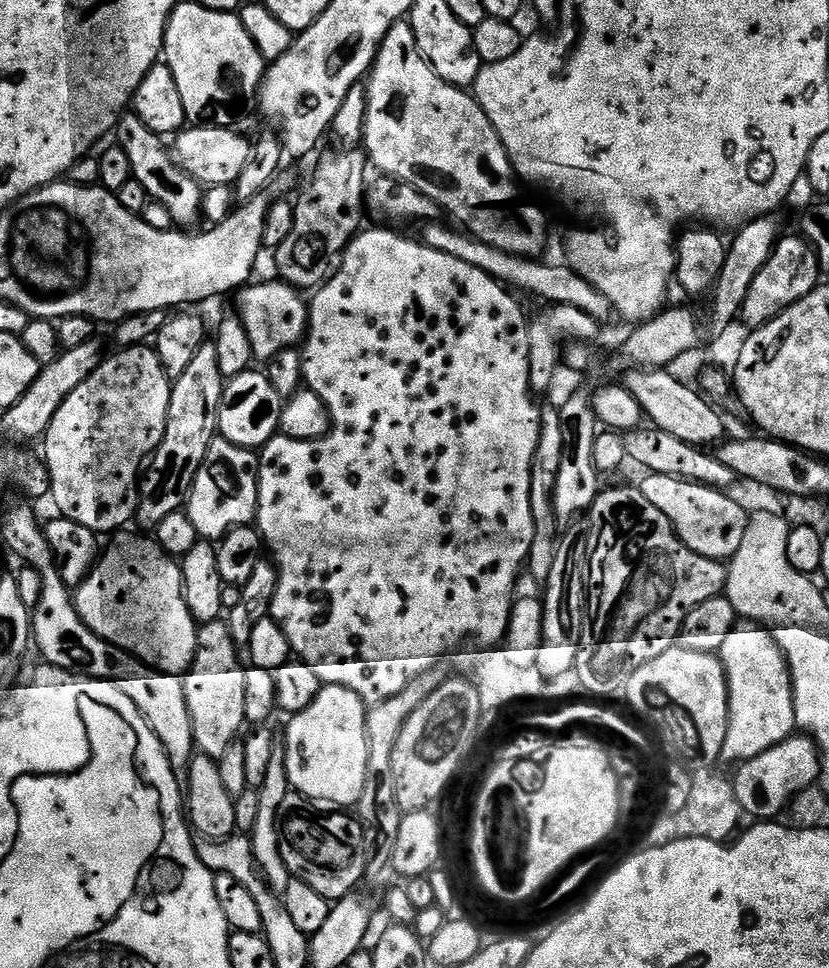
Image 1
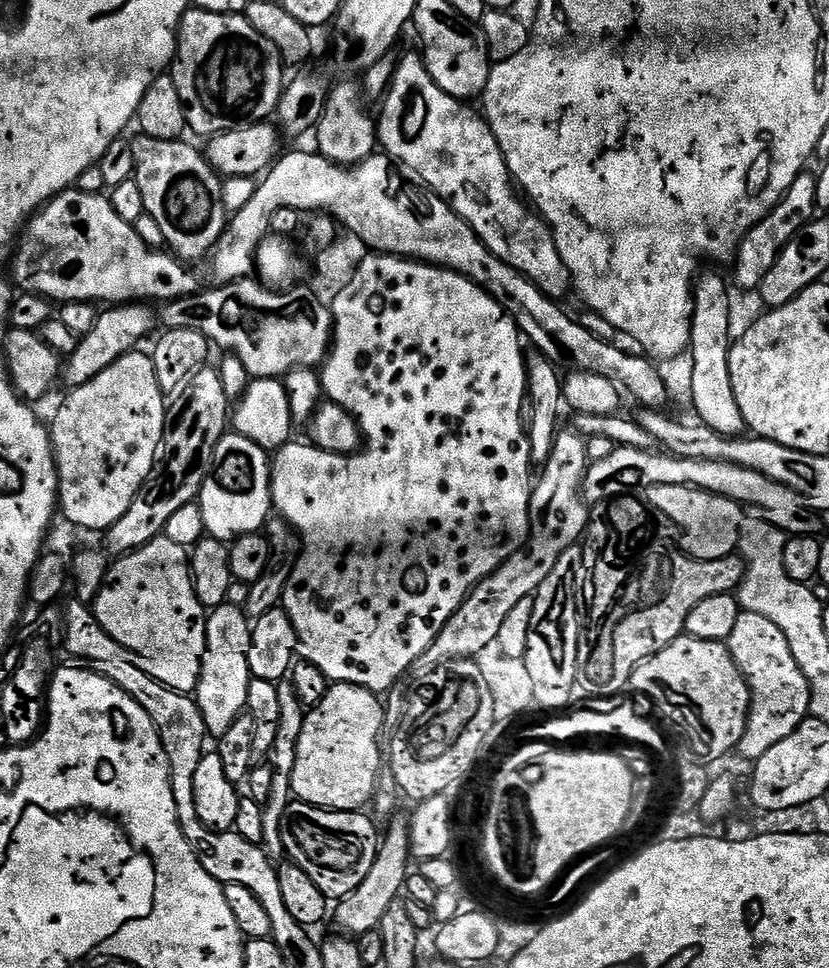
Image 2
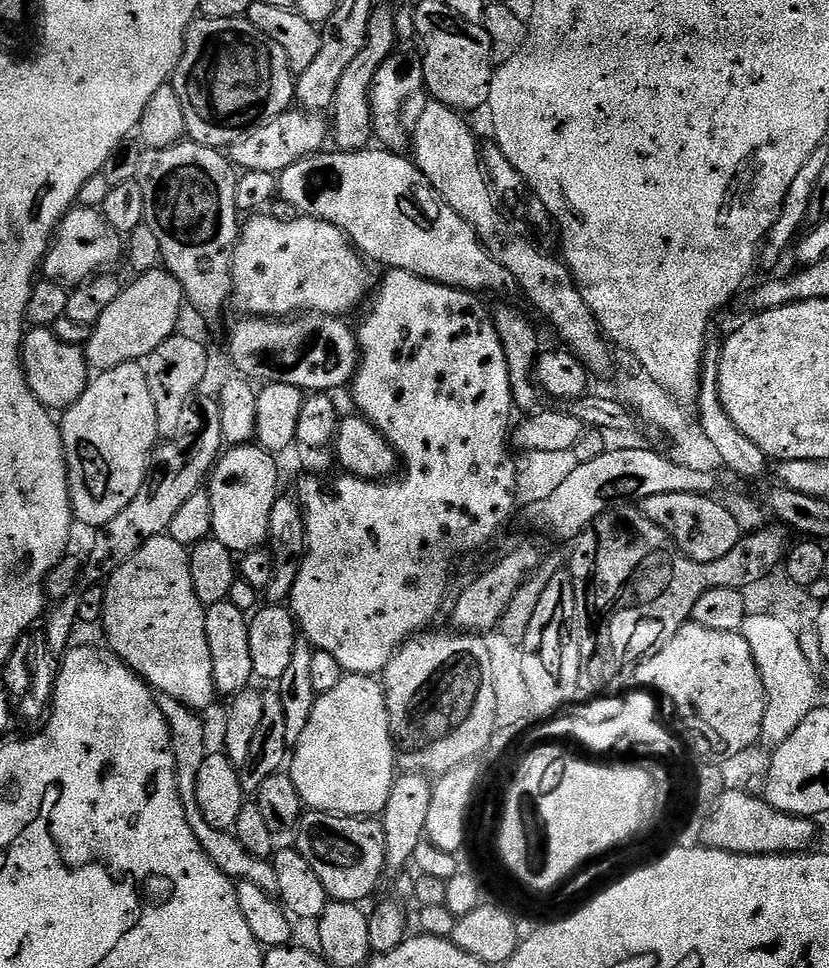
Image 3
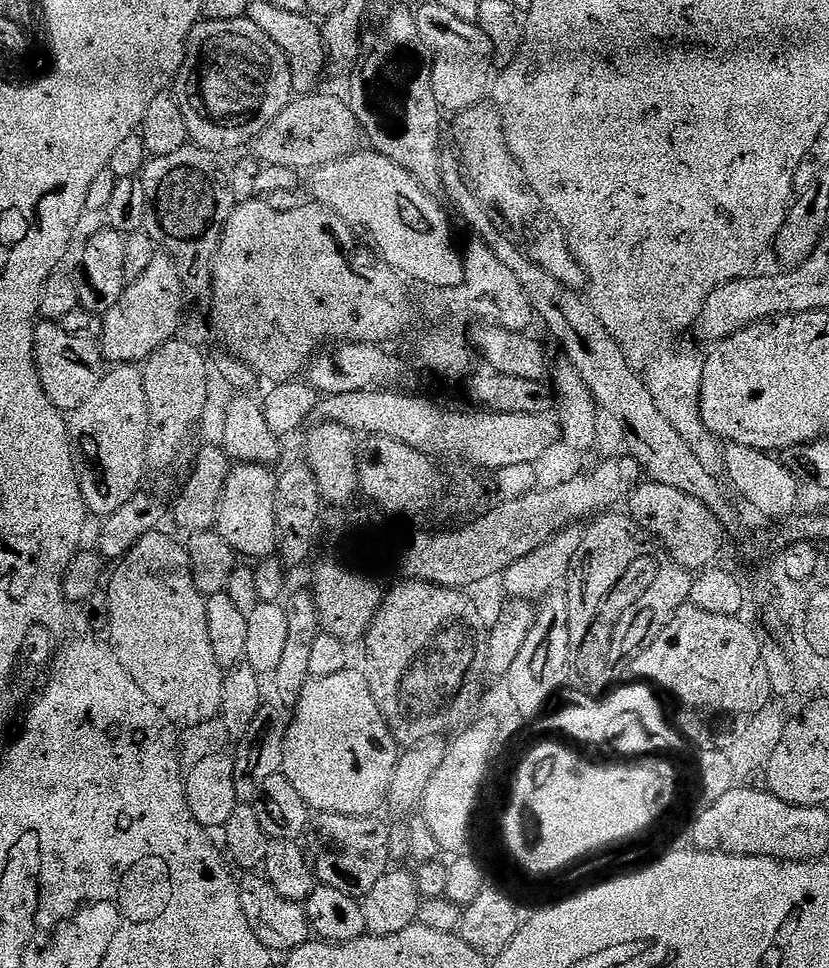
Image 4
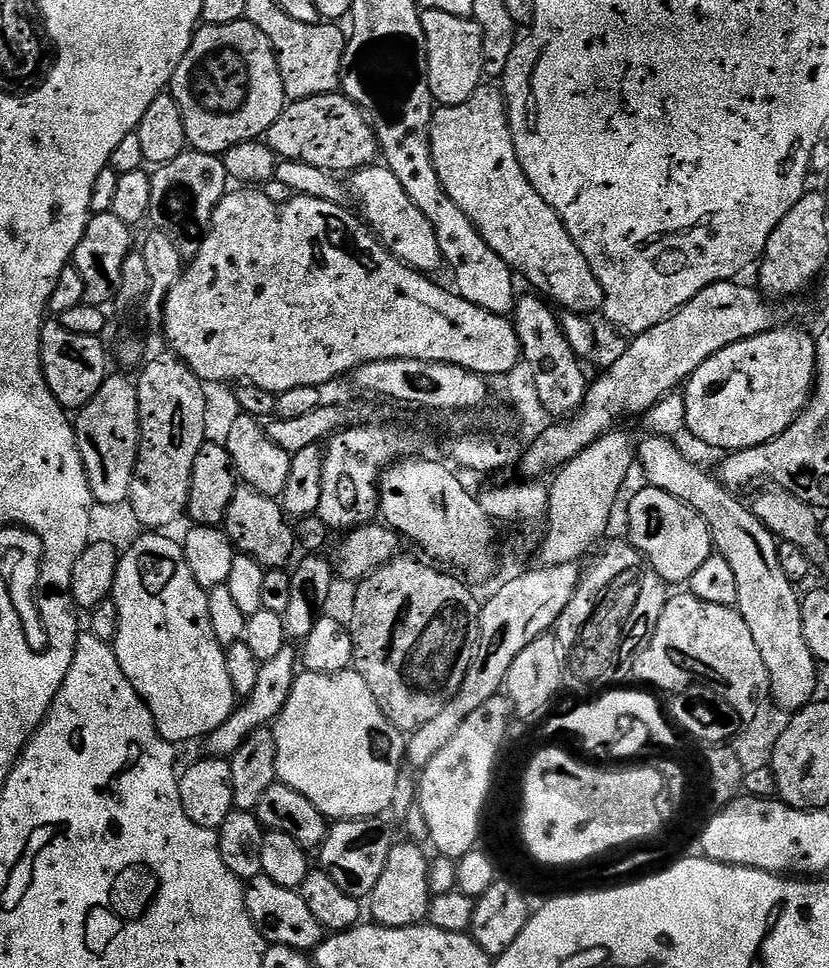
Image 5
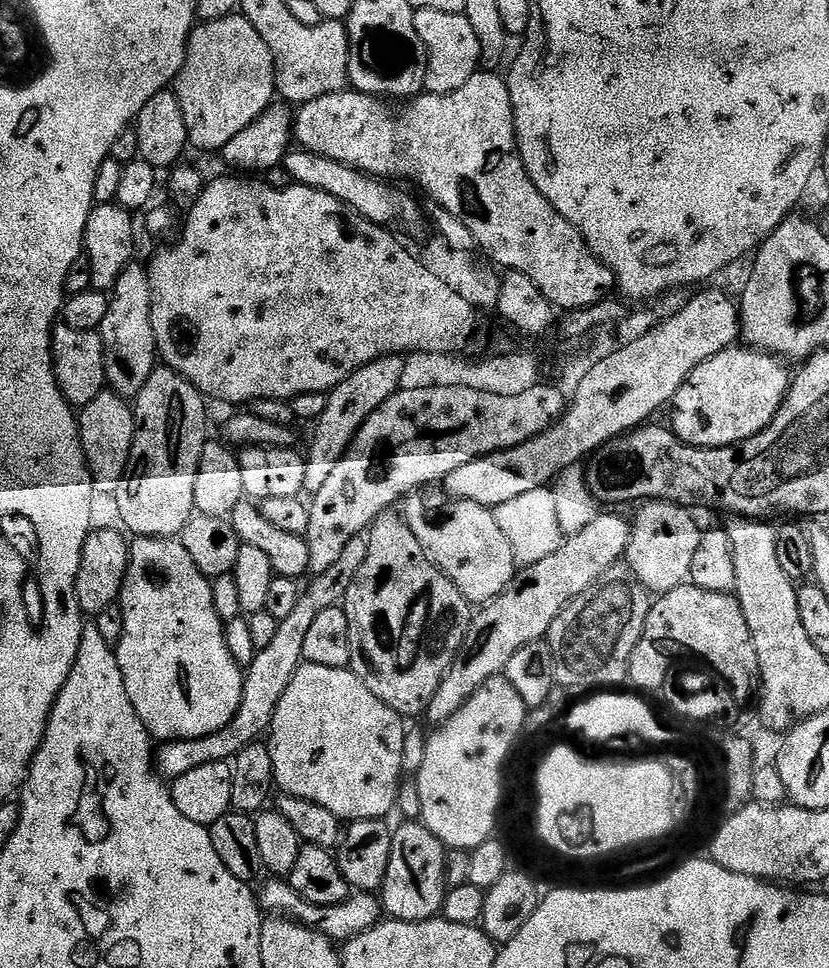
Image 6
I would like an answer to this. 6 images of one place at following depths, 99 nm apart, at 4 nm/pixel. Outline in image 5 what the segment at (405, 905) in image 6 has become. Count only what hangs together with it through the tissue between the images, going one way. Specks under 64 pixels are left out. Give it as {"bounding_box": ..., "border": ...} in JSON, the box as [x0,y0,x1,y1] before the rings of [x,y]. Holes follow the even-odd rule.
{"bounding_box":[370,842,432,928],"border":[[[416,842],[393,843],[390,858],[386,858],[386,870],[382,870],[382,878],[378,878],[378,886],[374,886],[370,903],[372,903],[371,919],[383,928],[411,928],[427,917],[428,905],[432,902],[432,891],[428,881],[429,853],[424,853]]]}

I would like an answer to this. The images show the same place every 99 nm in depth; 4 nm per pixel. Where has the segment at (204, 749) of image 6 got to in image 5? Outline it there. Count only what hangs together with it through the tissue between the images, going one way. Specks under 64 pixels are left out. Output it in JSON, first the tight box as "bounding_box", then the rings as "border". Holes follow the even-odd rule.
{"bounding_box":[203,646,298,757],"border":[[[286,646],[274,658],[261,663],[258,670],[258,682],[254,686],[254,690],[243,699],[236,711],[230,714],[228,720],[222,722],[222,726],[218,726],[218,730],[214,730],[203,741],[204,748],[208,751],[205,753],[209,757],[232,757],[240,749],[242,742],[246,742],[246,738],[250,738],[250,734],[254,734],[254,730],[269,727],[276,717],[282,714],[298,675],[298,652],[297,649],[295,652],[292,648],[295,647]]]}

